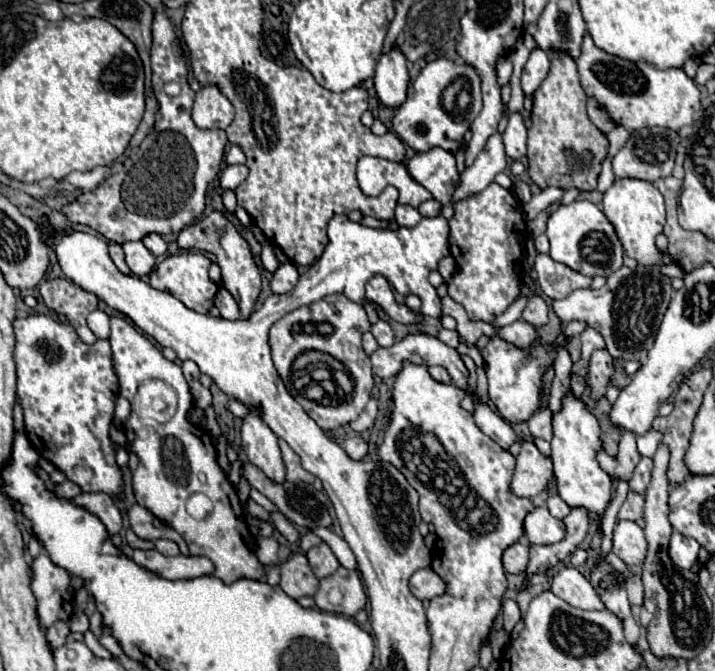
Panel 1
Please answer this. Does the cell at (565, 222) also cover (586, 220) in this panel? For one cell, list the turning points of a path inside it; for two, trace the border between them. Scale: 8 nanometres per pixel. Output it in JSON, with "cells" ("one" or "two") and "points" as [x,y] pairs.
{"cells":"one","points":[[576,218]]}

